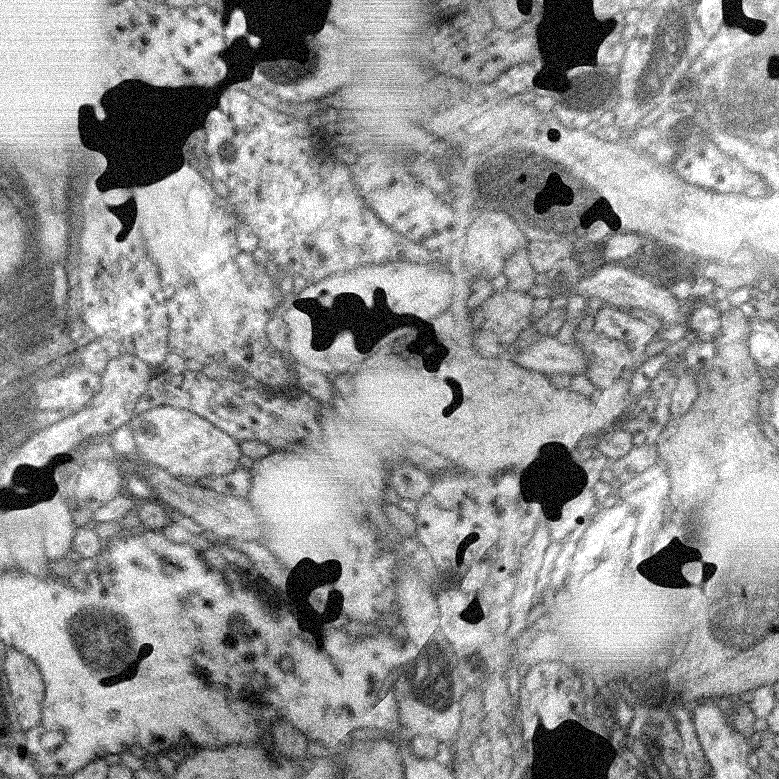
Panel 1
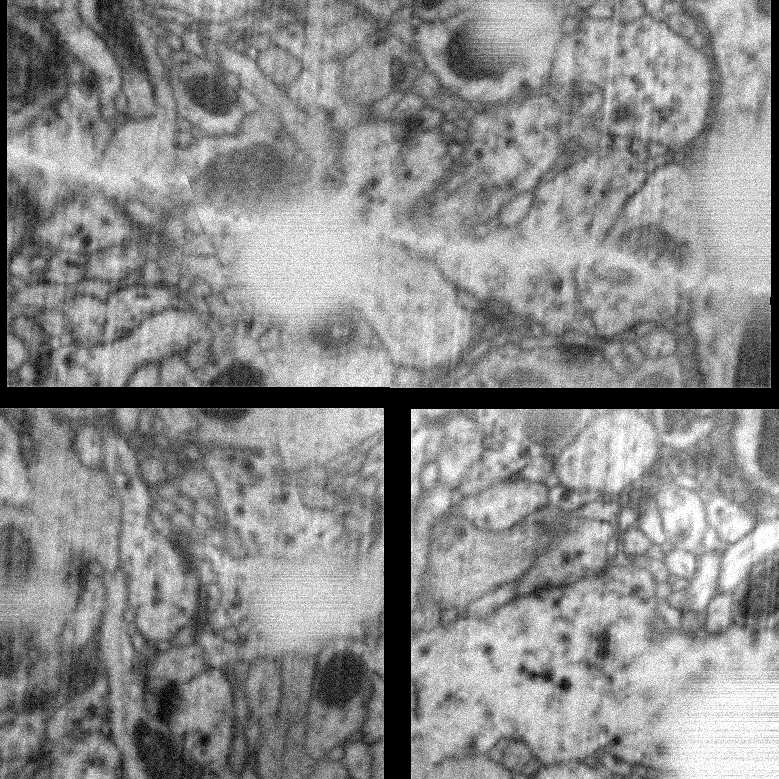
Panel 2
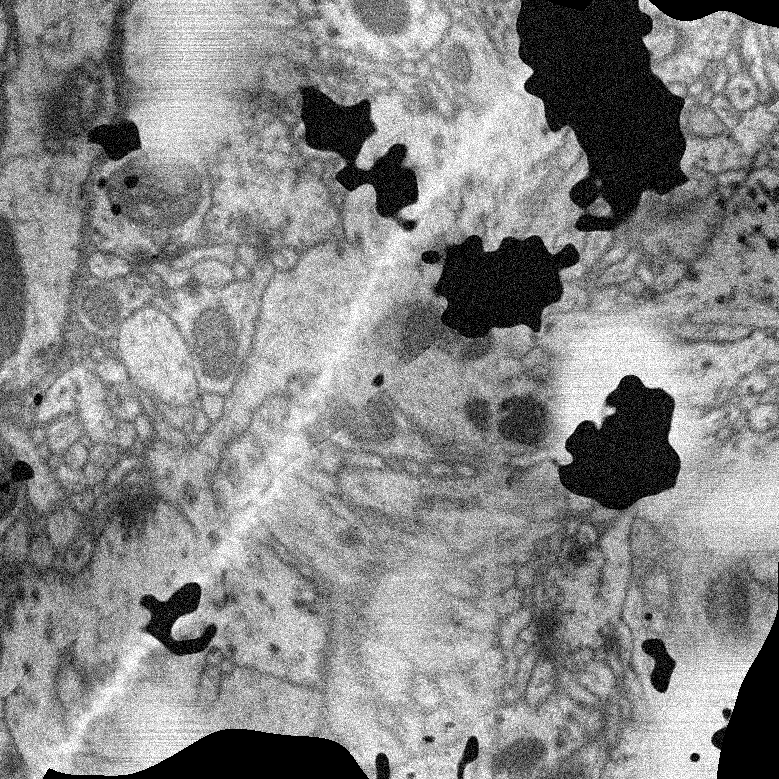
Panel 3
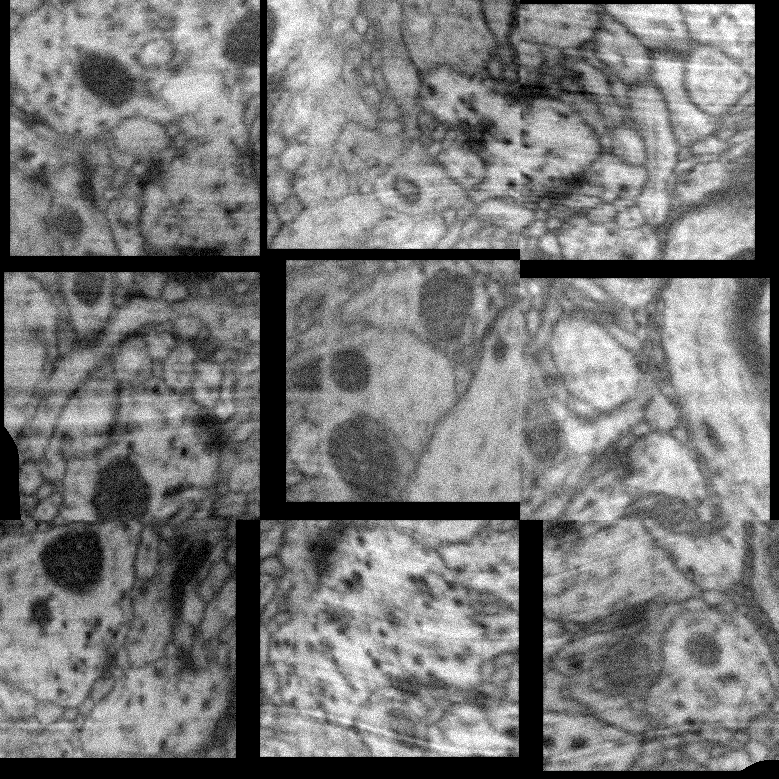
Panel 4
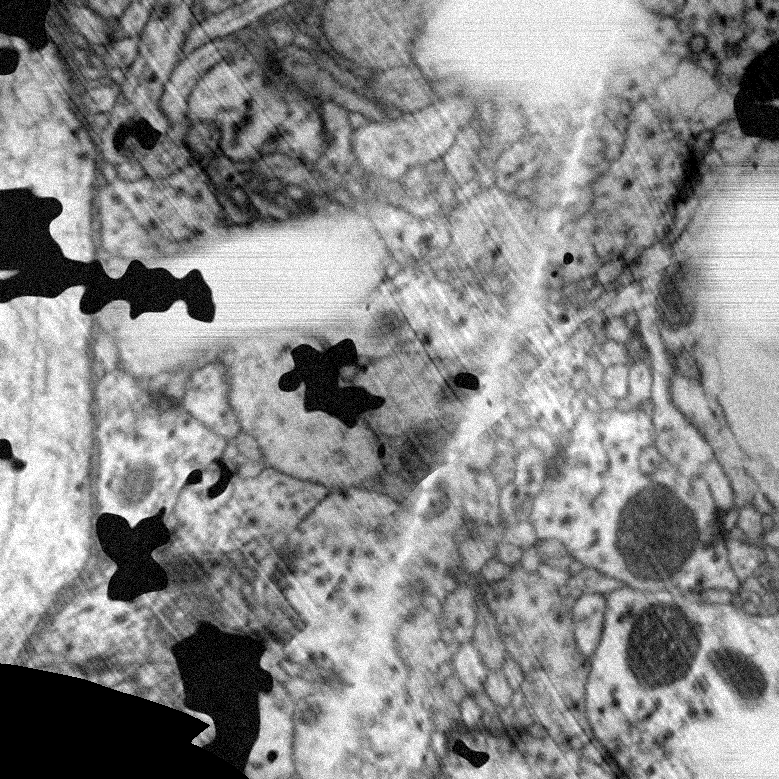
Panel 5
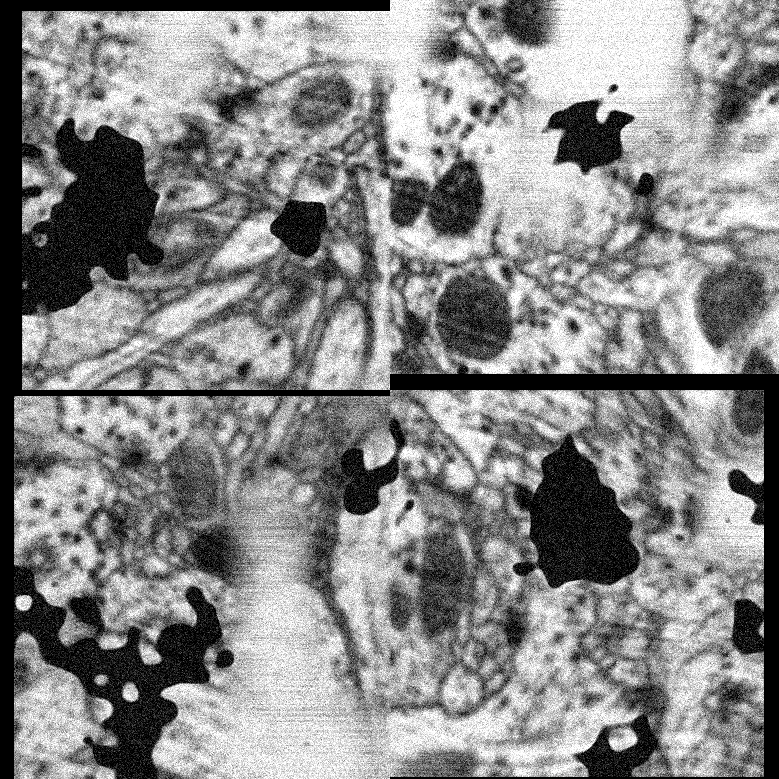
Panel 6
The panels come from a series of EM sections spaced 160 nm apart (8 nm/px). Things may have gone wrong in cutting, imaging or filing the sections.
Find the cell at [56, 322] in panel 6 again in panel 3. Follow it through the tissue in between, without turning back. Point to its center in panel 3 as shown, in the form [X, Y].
[263, 718]

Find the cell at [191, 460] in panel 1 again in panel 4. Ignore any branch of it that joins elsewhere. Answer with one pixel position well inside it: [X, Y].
[587, 356]

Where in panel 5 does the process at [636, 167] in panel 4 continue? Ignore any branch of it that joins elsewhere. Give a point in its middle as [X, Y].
[191, 68]

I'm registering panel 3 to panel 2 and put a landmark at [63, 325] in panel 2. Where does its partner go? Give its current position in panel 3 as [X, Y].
[720, 385]

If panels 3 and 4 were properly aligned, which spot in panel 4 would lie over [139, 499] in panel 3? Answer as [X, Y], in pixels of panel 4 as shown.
[548, 204]

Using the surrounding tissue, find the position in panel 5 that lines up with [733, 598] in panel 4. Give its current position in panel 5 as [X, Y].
[105, 571]

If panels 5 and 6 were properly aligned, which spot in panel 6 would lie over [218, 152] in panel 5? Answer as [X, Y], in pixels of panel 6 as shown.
[226, 178]

